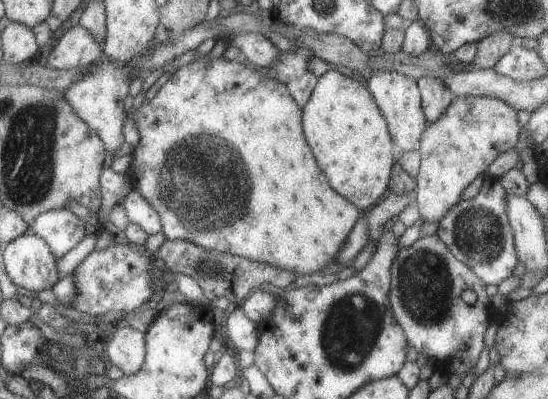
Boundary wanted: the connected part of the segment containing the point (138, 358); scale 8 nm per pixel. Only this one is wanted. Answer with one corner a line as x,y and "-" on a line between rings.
122,324
102,338
102,351
125,376
135,376
145,364
145,333

